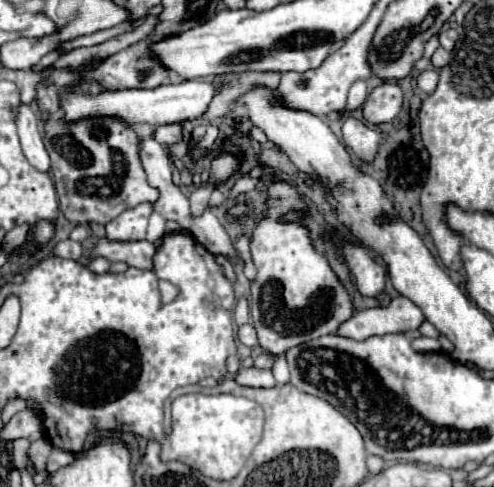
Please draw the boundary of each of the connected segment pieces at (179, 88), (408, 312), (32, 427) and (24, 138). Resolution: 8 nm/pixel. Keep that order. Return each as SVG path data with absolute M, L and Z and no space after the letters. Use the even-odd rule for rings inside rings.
M202 77L194 81L184 81L180 85L160 85L156 89L128 89L128 91L106 91L100 95L90 93L64 93L62 95L62 111L64 119L82 119L84 115L116 115L130 125L150 123L150 125L164 125L164 123L182 123L186 119L198 119L208 103L212 101L214 85L212 79Z
M394 297L388 307L372 307L352 315L348 323L340 325L338 335L348 335L352 339L362 341L370 335L414 331L424 321L424 313L410 299Z
M24 409L18 415L14 415L2 429L4 441L14 441L18 437L24 437L28 441L36 441L36 439L44 437L42 421L30 409Z
M20 105L18 109L18 135L20 135L20 143L22 143L22 151L26 155L26 159L42 173L50 171L50 157L44 149L42 143L42 135L38 131L36 125L36 115L34 109L30 105Z

